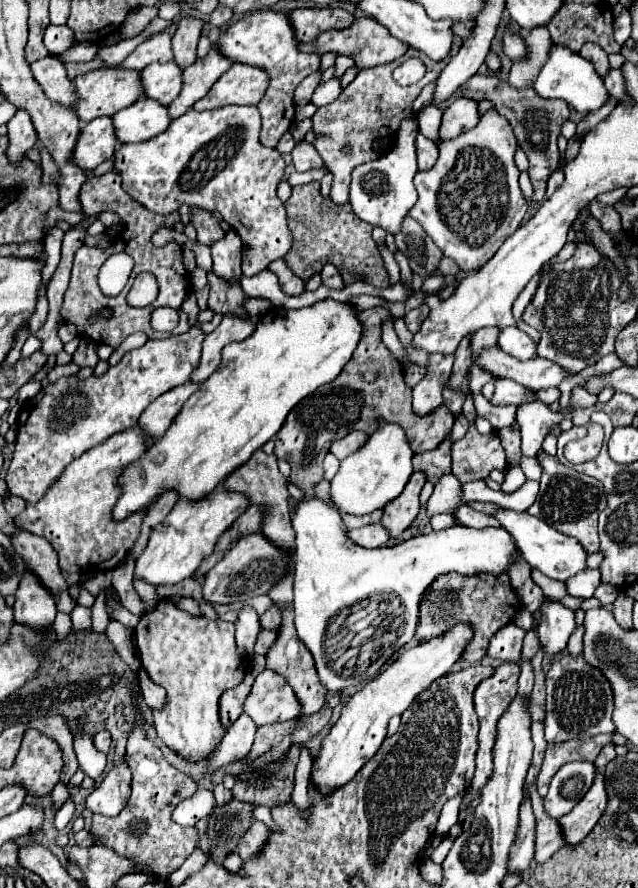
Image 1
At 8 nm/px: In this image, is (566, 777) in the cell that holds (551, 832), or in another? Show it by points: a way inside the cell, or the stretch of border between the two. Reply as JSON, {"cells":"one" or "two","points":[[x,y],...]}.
{"cells":"two","points":[[543,798],[544,811],[547,813],[547,816],[559,820]]}

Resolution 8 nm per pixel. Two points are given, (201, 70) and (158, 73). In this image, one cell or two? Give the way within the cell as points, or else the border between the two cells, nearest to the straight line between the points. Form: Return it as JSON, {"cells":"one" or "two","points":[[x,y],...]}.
{"cells":"two","points":[[168,106],[170,106],[170,103],[172,103],[172,101],[175,101],[176,97],[178,97],[178,95],[182,92],[183,70]]}

